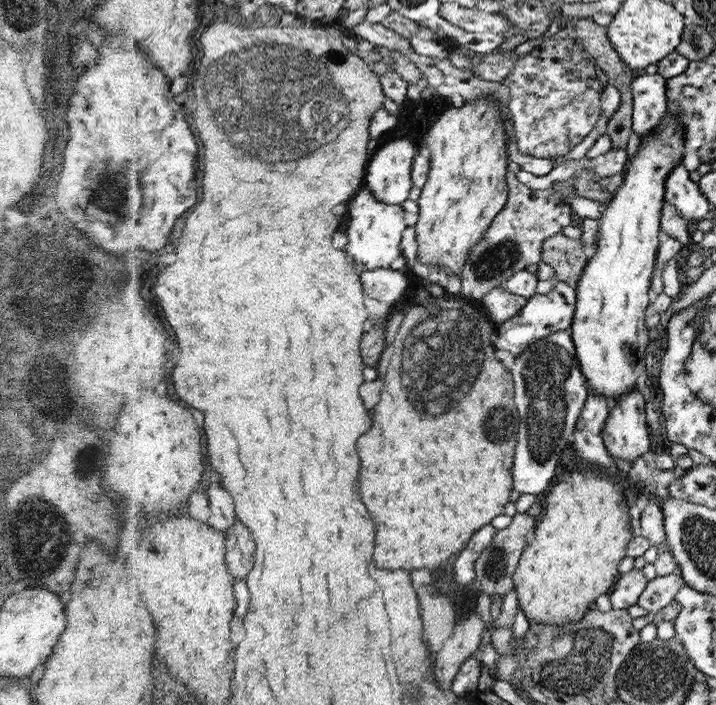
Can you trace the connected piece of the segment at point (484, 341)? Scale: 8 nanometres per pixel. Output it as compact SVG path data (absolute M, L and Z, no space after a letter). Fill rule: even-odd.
M445 292L440 297L430 295L426 303L415 303L406 312L404 322L394 338L396 352L392 354L390 364L388 364L388 374L384 376L382 400L376 406L376 424L374 424L372 432L368 432L368 436L364 436L364 440L360 440L360 454L364 456L364 472L362 472L364 488L362 488L362 492L364 492L364 500L368 500L368 508L372 510L372 516L376 516L376 528L380 528L380 536L376 536L375 558L376 564L380 564L380 568L398 568L409 571L419 568L438 568L444 560L449 560L450 556L459 553L464 546L467 546L468 540L479 528L499 518L500 514L505 514L504 506L510 502L510 494L512 494L512 474L510 472L513 472L512 460L515 460L520 417L518 417L514 402L515 390L512 371L508 371L508 364L504 364L504 360L500 360L500 352L497 352L496 343L494 343L499 335L500 323L492 320L492 316L488 315L488 311L484 310L484 307L480 308L480 305L480 300L465 298L461 294L452 296ZM406 390L416 404L408 402Z

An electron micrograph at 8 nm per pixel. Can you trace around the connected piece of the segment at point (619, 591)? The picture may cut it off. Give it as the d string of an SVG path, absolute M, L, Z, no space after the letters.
M634 568L624 573L610 592L612 609L627 609L629 606L634 606L648 584L649 581L645 578L642 569Z

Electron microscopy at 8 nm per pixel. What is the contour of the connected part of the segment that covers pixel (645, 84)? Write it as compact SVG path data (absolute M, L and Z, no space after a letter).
M658 73L652 76L650 74L640 75L630 83L633 97L632 132L638 133L640 141L646 139L652 131L656 131L656 127L664 121L668 107L666 84L667 80L662 78Z

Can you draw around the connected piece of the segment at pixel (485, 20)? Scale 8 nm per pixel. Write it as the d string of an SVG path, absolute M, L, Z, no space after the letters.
M457 3L442 4L439 13L444 19L448 19L451 24L462 28L466 33L503 34L513 28L508 17L502 17L498 13L490 14L478 9L464 9Z

